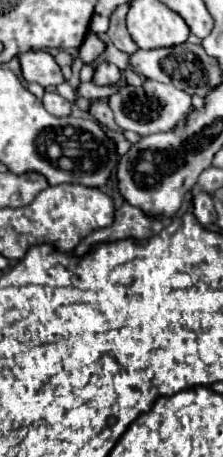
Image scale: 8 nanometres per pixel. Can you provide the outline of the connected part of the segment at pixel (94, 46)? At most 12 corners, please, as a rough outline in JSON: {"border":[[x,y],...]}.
{"border":[[96,33],[80,45],[80,61],[92,63],[102,51],[104,43]]}

